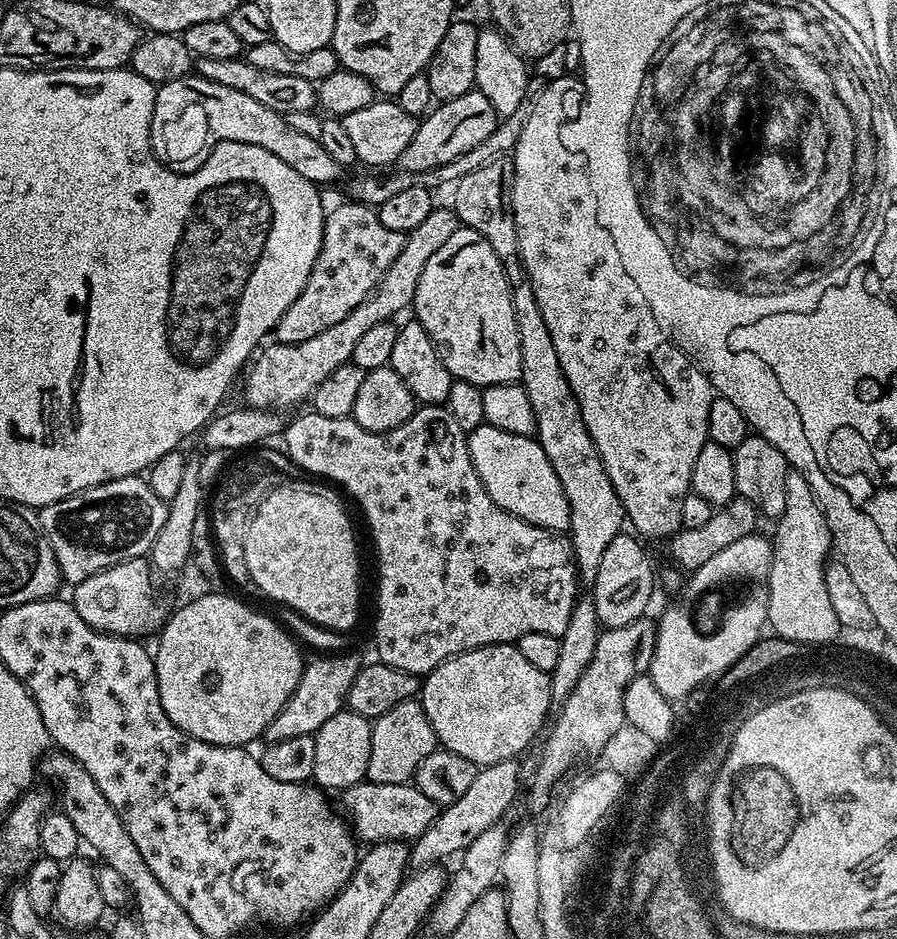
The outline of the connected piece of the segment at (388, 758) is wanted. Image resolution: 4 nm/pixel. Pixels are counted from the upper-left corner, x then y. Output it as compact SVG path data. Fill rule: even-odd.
M419 699L398 702L398 706L386 710L372 721L367 779L374 784L409 783L415 777L418 766L422 766L422 758L435 752L437 747L438 741L430 726L430 718L426 718L426 710Z

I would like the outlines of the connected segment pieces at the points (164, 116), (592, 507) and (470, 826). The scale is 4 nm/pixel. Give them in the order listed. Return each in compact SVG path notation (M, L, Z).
M189 74L178 78L174 82L159 85L154 98L154 114L150 122L150 138L152 139L152 153L160 164L166 165L171 172L193 172L206 162L206 158L222 142L246 142L250 146L262 146L262 150L270 150L277 158L282 158L286 166L292 167L295 172L302 174L314 185L325 186L332 184L339 178L342 165L334 162L334 158L322 146L320 139L310 138L310 134L302 134L290 126L287 115L270 110L257 99L242 94L239 90L230 89L218 82L207 80L197 74Z
M509 223L501 232L483 232L482 238L494 246L494 254L498 254L508 287L512 290L520 347L519 383L523 384L526 398L530 398L530 406L534 410L535 439L540 441L542 450L546 450L546 458L550 458L550 466L554 466L554 474L558 474L562 494L566 494L566 502L570 506L568 532L579 583L591 586L596 580L596 571L602 563L606 546L610 546L610 542L625 531L624 507L614 490L614 482L610 482L610 474L606 474L606 466L602 466L594 438L590 438L590 430L586 430L586 422L582 422L578 398L574 398L574 390L570 390L570 382L566 382L562 362L558 362L558 350L554 350L554 338L550 338L546 318L542 318L542 310L538 310L538 298L534 298L532 283L518 250L518 226Z
M514 759L483 765L477 771L473 784L466 789L466 794L462 794L458 802L443 805L435 822L411 845L411 863L416 866L439 865L444 862L440 860L447 856L455 857L463 853L464 849L470 846L470 842L478 838L478 834L501 823L520 792L520 763L519 759Z

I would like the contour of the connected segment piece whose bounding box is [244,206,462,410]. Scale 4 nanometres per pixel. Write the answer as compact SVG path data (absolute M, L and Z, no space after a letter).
M433 207L432 212L427 214L426 218L418 223L418 226L405 235L402 254L398 254L398 258L394 258L394 262L390 262L390 270L386 270L386 274L382 274L382 278L377 282L376 288L350 314L346 314L346 318L342 318L342 322L338 322L336 325L322 330L322 334L314 334L314 338L306 338L306 342L298 342L297 344L272 342L272 345L268 349L265 347L251 361L250 367L247 369L247 372L249 371L248 381L244 384L244 396L248 399L245 400L247 407L285 410L284 408L292 408L295 404L302 403L303 400L305 403L311 397L312 393L316 391L317 386L322 382L326 382L326 378L330 378L330 374L334 374L334 370L338 370L338 366L342 366L351 361L354 346L361 340L362 334L367 334L372 327L378 326L378 322L392 320L396 318L399 312L409 311L412 308L412 299L418 290L418 278L422 278L422 270L426 270L426 262L430 262L430 257L460 227L462 227L461 220L456 216L451 207Z

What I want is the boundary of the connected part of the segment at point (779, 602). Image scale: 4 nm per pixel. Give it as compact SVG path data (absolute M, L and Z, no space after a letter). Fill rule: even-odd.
M789 471L786 478L786 510L782 510L775 524L776 536L771 537L772 565L766 581L766 616L768 612L771 631L784 640L795 640L800 644L831 645L841 629L830 606L824 577L825 565L833 551L832 535L824 511L801 472Z

